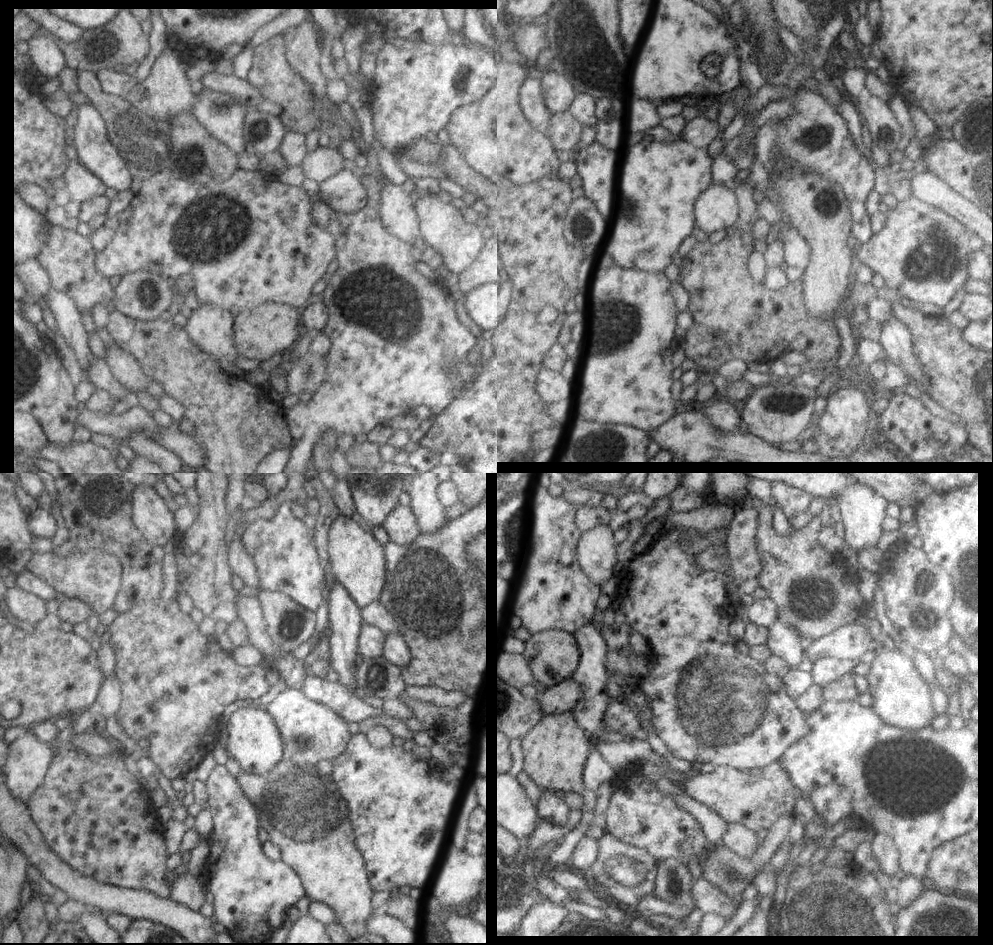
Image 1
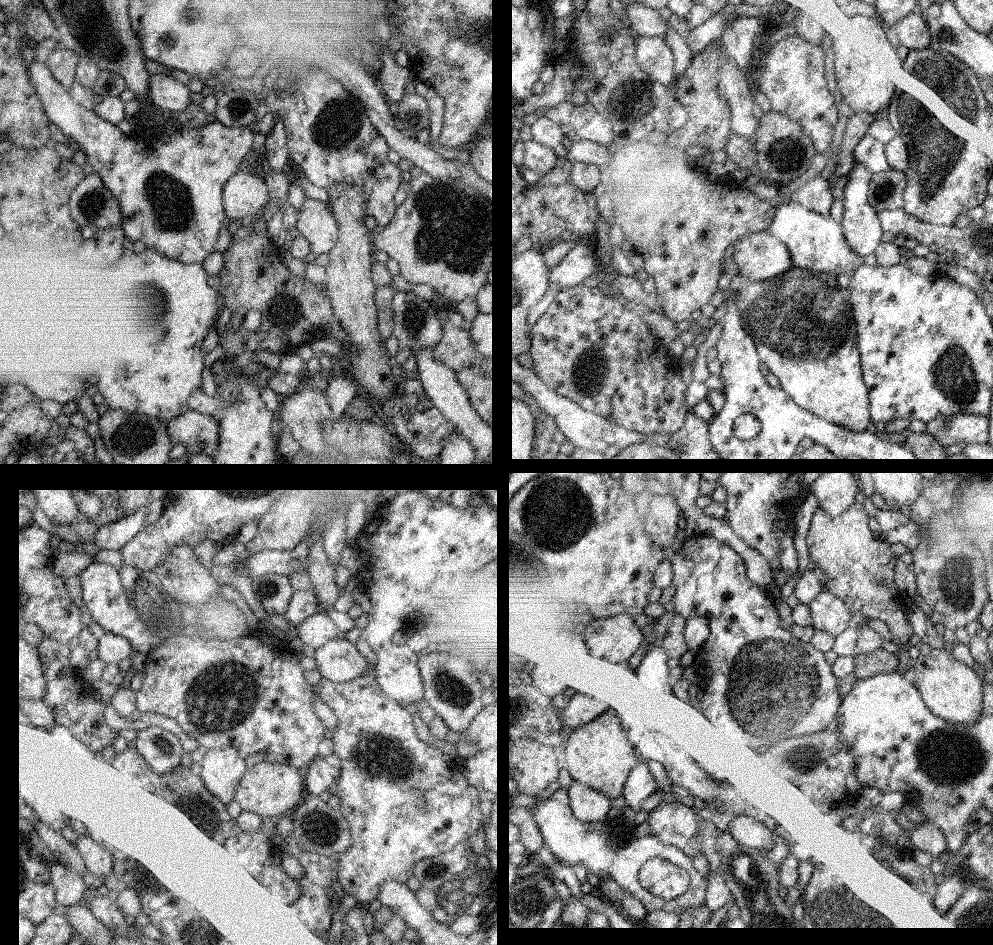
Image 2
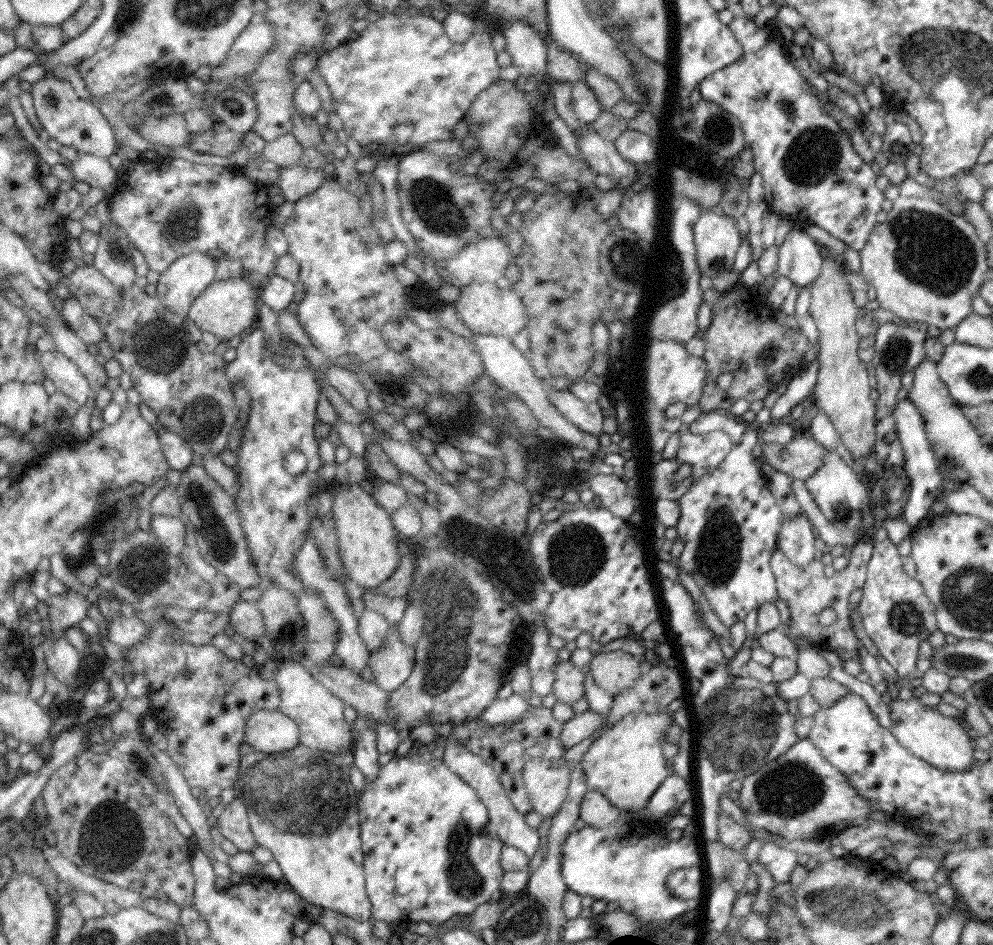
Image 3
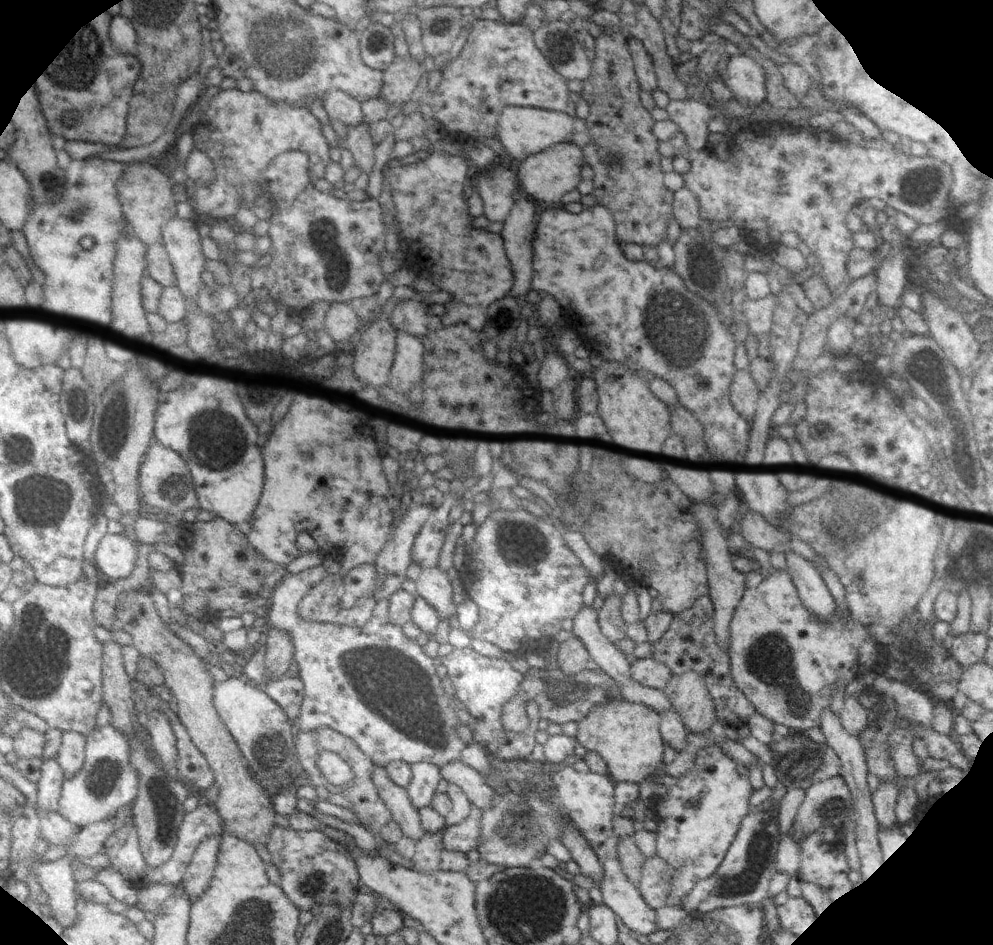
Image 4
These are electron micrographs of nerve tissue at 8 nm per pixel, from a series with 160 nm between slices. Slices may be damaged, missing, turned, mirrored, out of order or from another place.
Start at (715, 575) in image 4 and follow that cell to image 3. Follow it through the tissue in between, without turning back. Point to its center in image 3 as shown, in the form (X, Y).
(504, 820)

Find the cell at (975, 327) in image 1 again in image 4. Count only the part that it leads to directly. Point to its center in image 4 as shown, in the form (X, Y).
(106, 781)

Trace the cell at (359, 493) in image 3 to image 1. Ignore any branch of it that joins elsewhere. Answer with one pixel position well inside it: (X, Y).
(357, 561)

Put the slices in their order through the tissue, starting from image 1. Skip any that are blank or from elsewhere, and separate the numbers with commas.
1, 2, 3, 4

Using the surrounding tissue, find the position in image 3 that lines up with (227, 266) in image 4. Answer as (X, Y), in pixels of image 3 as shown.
(527, 127)

